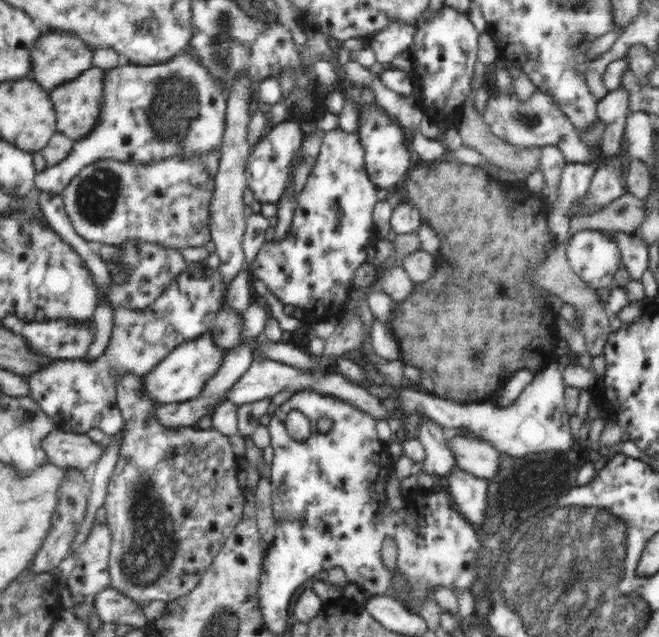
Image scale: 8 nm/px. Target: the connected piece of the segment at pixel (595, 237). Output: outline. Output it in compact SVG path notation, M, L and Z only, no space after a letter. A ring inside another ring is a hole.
M579 230L564 242L572 270L588 288L600 290L615 286L613 276L621 262L616 241L602 230Z

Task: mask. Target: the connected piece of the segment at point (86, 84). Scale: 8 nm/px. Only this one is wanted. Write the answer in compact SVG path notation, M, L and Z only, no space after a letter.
M92 67L75 79L54 87L50 92L53 110L56 111L56 130L74 141L86 138L96 124L100 112L101 89L104 88L106 69Z

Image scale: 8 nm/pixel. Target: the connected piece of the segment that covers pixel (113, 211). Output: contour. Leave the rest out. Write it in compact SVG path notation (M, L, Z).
M192 155L192 160L166 160L160 159L160 164L148 163L148 168L140 168L140 163L120 164L116 159L102 159L100 164L94 164L92 168L84 167L68 184L61 193L66 214L70 219L70 224L76 229L78 235L90 242L101 242L115 247L124 244L125 241L146 240L150 244L160 244L170 248L188 248L188 246L205 246L211 240L210 234L210 200L215 190L214 178L210 177L204 156Z

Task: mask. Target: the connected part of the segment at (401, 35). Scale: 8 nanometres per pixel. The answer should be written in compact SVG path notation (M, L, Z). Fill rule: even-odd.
M400 21L389 22L382 32L377 32L376 36L373 36L370 41L371 50L379 63L390 66L394 56L408 51L408 48L412 46L415 34L415 25Z

